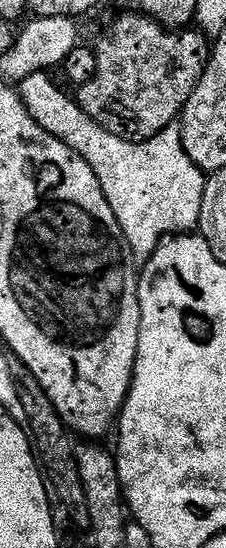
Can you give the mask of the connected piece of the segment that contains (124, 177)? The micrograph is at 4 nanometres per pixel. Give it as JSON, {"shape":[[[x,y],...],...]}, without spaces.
{"shape":[[[44,71],[29,75],[25,80],[18,82],[17,92],[29,115],[49,135],[63,141],[77,156],[85,158],[89,167],[97,175],[101,183],[101,191],[105,191],[105,199],[109,207],[113,207],[113,215],[123,228],[123,235],[128,246],[140,245],[144,254],[151,254],[160,240],[168,235],[183,235],[194,230],[201,215],[201,199],[205,174],[189,159],[179,137],[179,129],[168,127],[156,137],[148,137],[138,143],[128,143],[124,138],[102,129],[85,110],[79,108],[79,102],[74,96],[66,97],[57,86],[51,82],[52,74]]]}

